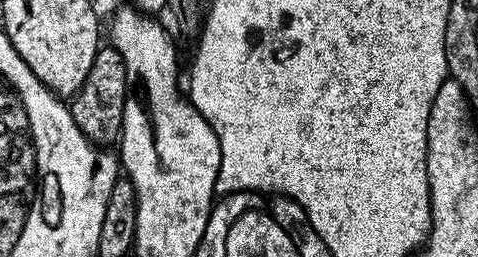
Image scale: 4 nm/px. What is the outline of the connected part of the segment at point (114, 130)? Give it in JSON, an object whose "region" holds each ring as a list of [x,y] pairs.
{"region":[[[111,44],[102,45],[95,52],[95,60],[91,64],[91,72],[87,72],[87,80],[83,80],[76,94],[72,95],[69,111],[83,136],[98,148],[109,148],[120,139],[121,125],[125,102],[129,98],[129,81],[127,80],[127,64],[123,64],[123,56]]]}

